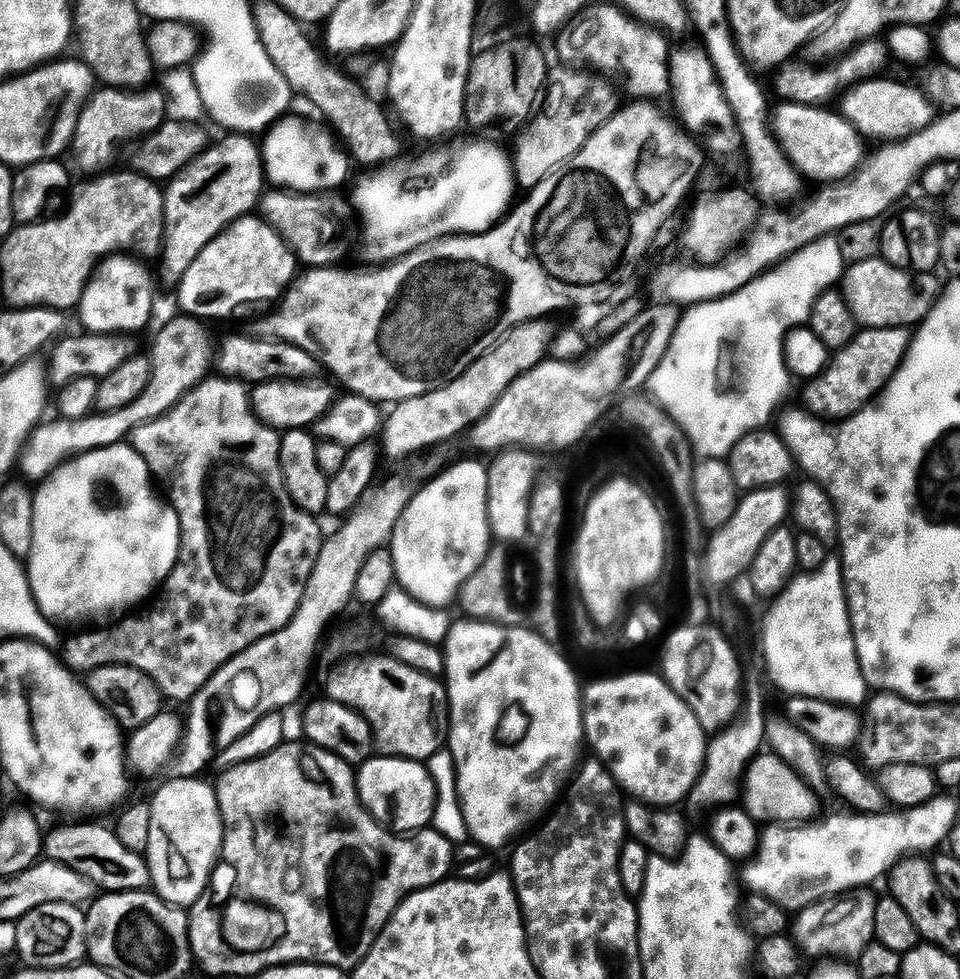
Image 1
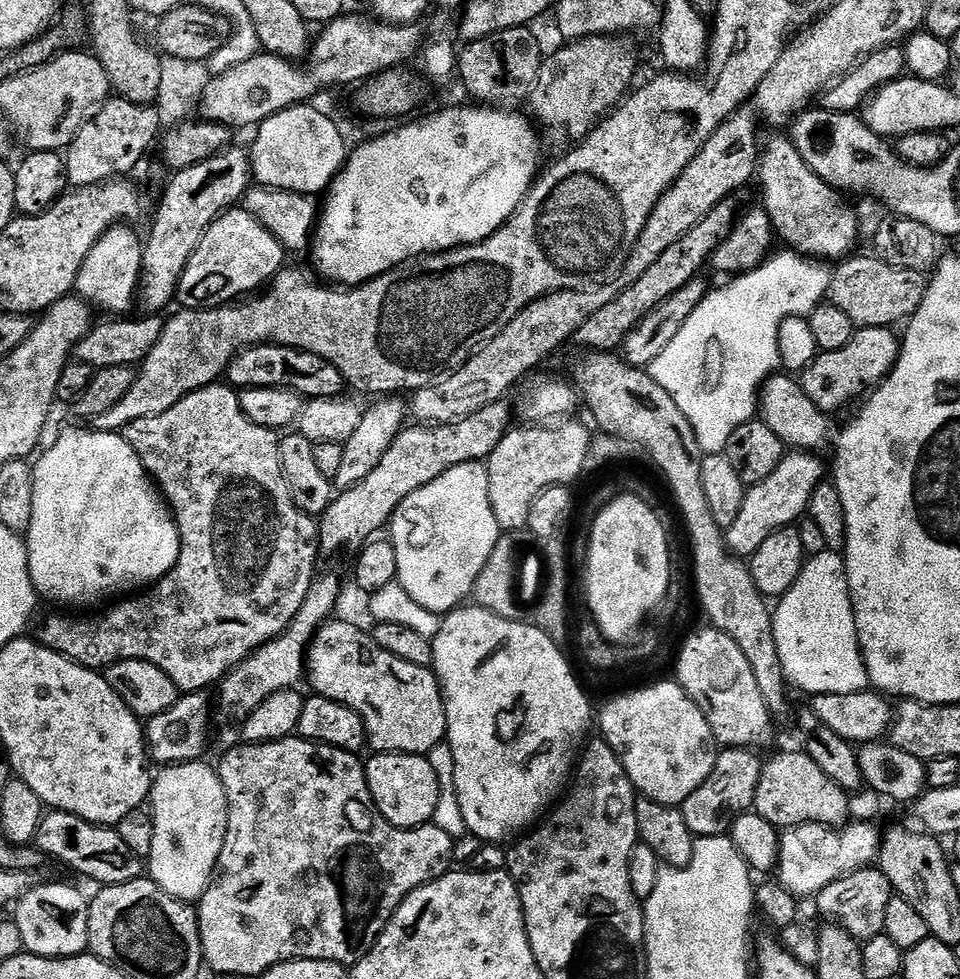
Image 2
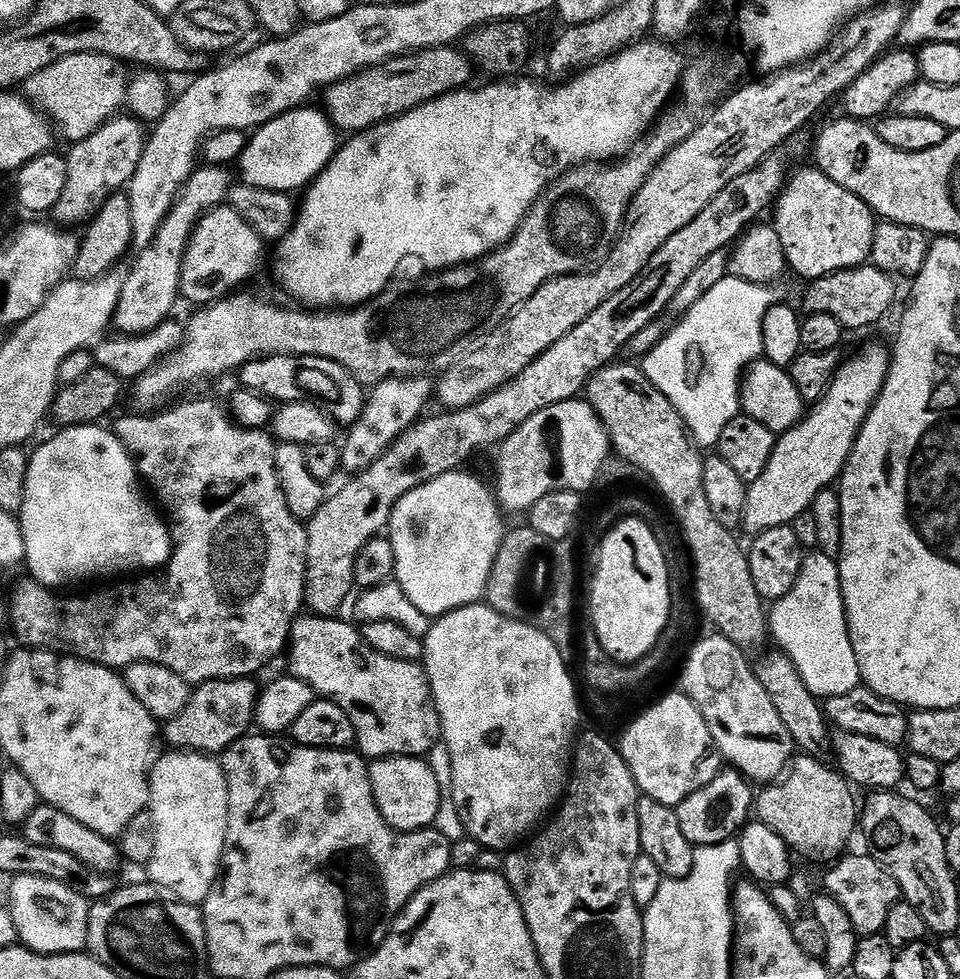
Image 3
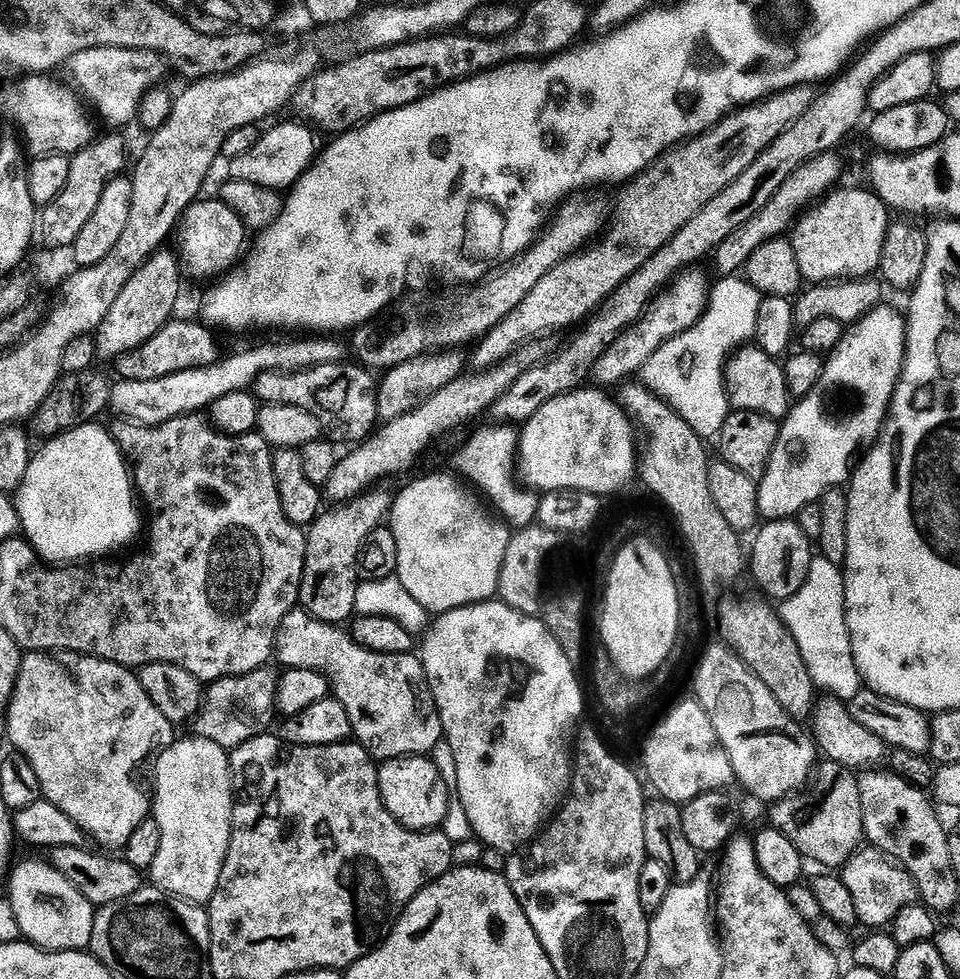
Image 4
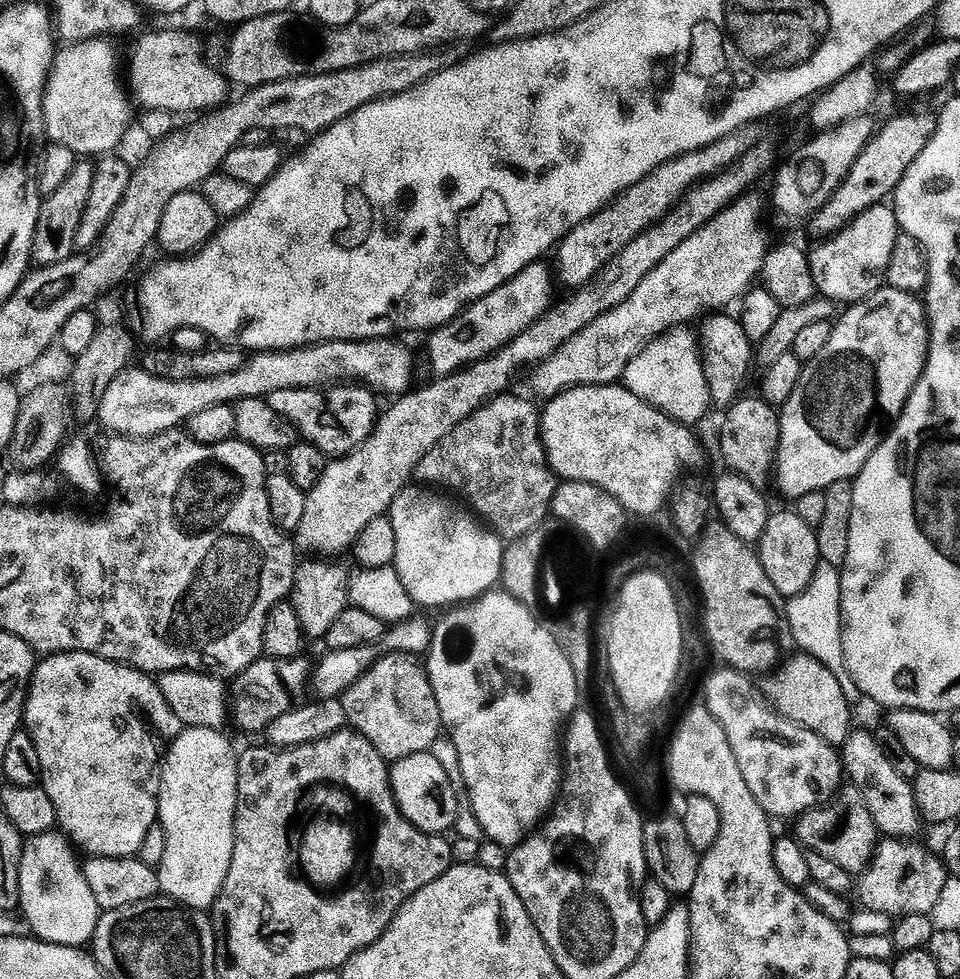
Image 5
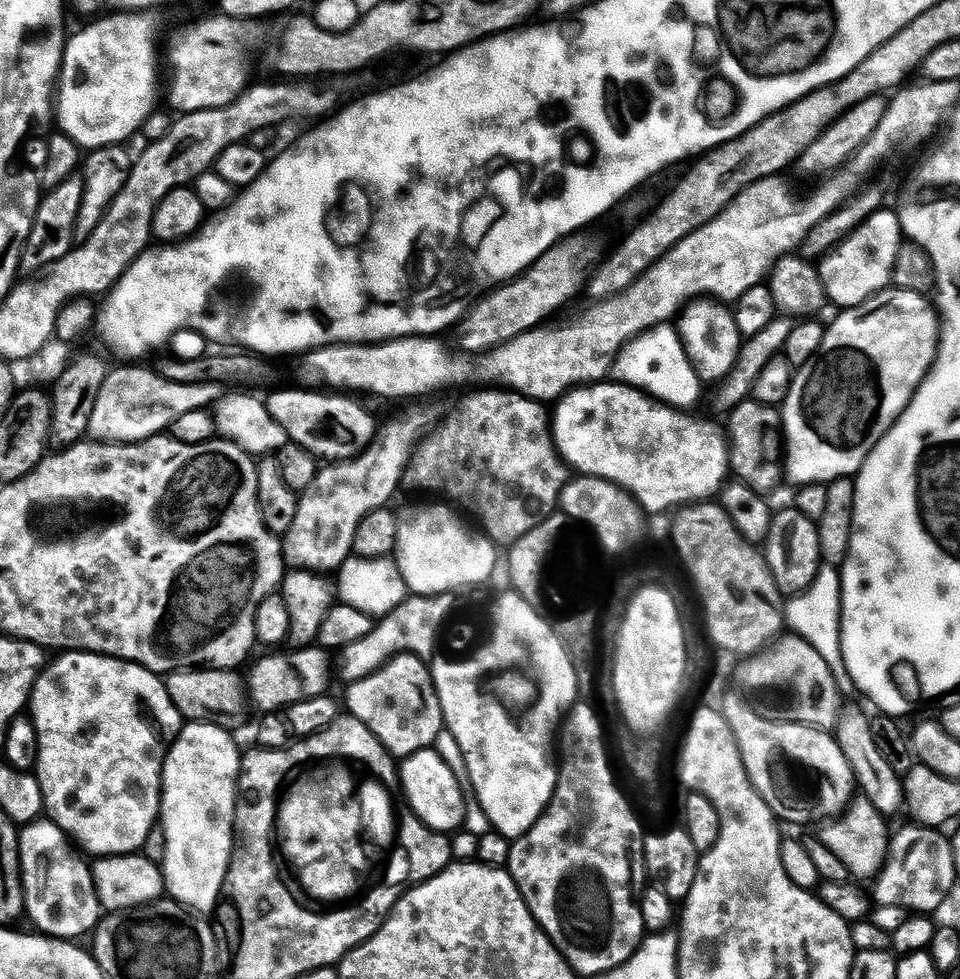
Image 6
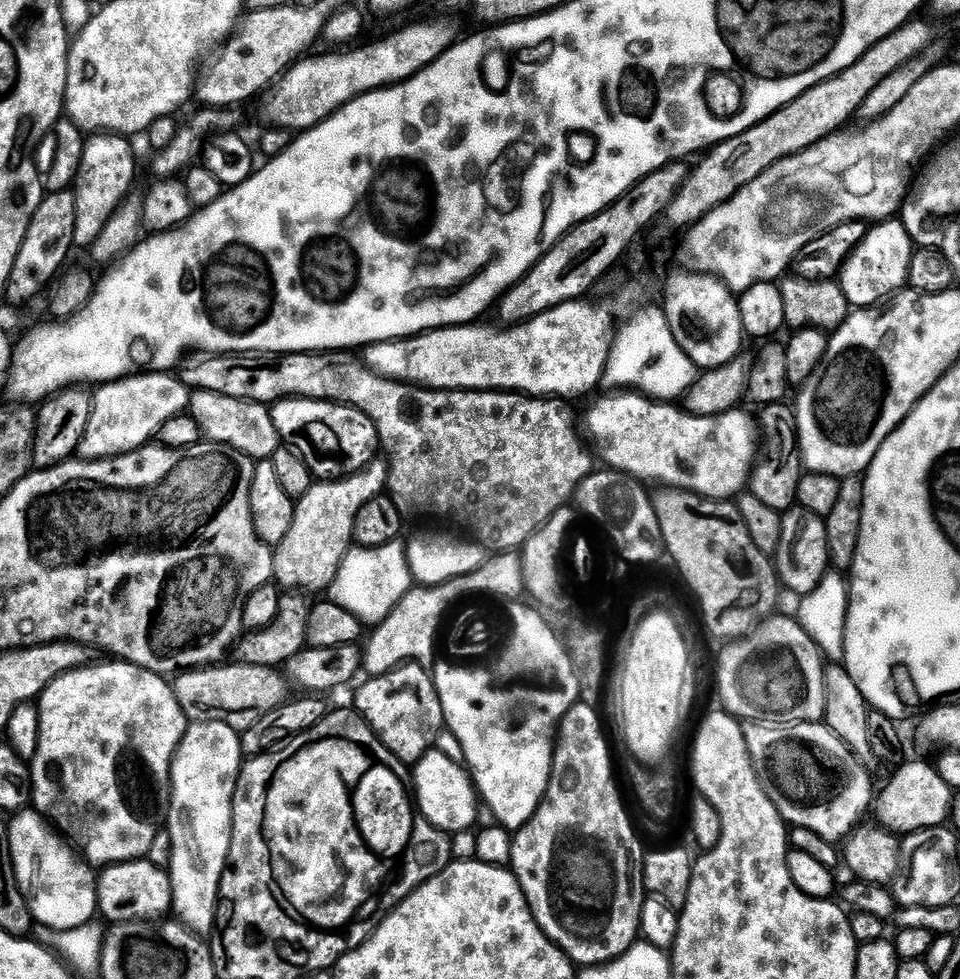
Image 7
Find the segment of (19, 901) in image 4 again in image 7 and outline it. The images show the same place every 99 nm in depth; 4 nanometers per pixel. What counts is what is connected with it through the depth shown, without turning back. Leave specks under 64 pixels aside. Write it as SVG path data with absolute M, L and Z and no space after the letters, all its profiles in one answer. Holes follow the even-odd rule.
M20 810L13 816L16 817L11 817L8 825L8 841L16 877L22 894L28 899L33 921L57 931L89 923L98 912L98 876L93 865L81 859L73 845L39 812Z

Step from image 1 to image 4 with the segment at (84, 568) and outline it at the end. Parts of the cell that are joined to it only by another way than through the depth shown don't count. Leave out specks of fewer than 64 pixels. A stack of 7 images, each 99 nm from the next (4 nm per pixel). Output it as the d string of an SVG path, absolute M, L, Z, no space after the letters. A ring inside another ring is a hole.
M84 422L81 425L81 428L73 426L60 435L51 437L45 443L48 445L33 455L26 470L26 478L14 493L16 513L23 535L37 556L54 566L107 557L113 553L110 551L128 543L142 530L130 469L120 451L120 445L112 437L111 431L107 427L103 428L100 422Z

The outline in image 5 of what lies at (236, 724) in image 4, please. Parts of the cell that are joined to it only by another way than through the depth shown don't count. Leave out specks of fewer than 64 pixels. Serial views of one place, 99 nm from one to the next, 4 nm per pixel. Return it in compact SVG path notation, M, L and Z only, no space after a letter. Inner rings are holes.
M261 658L253 662L245 672L241 672L230 684L230 720L240 728L248 732L263 733L274 722L274 718L282 718L294 706L292 696L305 692L309 678L314 667L313 661L305 658L293 658L291 660L277 660L275 658Z

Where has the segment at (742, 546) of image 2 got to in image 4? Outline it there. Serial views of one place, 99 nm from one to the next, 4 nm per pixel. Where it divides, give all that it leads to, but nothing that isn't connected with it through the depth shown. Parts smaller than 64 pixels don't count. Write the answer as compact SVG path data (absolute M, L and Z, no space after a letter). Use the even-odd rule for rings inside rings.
M884 307L873 308L845 331L838 347L823 361L820 377L812 389L791 405L788 415L780 424L780 437L774 446L774 454L766 474L758 482L758 506L765 521L794 518L802 506L817 503L831 488L847 485L857 459L856 451L879 440L892 407L896 387L900 385L904 356L908 353L908 321L905 313L896 308Z

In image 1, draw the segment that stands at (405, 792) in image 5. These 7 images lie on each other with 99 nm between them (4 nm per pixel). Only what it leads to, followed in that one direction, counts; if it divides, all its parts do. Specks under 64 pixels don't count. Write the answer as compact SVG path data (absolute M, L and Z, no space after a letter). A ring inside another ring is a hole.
M377 754L359 765L356 788L364 809L377 822L397 834L415 834L432 824L436 813L436 787L434 778L428 773L427 763Z

